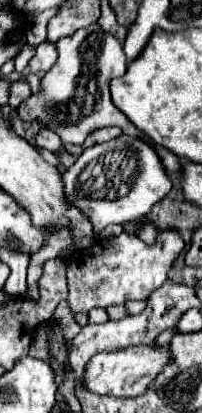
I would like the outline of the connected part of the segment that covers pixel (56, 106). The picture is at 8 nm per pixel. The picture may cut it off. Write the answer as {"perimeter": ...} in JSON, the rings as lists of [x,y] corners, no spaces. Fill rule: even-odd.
{"perimeter":[[[92,23],[84,29],[78,29],[74,35],[60,39],[56,43],[58,49],[58,61],[52,65],[48,73],[44,73],[40,81],[40,91],[32,93],[28,99],[24,99],[18,107],[22,121],[38,121],[40,127],[54,131],[60,135],[62,143],[74,143],[82,145],[86,137],[102,127],[120,127],[124,135],[142,139],[154,147],[158,157],[162,159],[162,165],[168,173],[180,171],[180,159],[176,155],[170,155],[164,147],[158,147],[150,137],[136,131],[136,127],[122,115],[118,107],[114,107],[110,99],[108,85],[114,77],[122,77],[128,69],[126,55],[122,51],[122,45],[116,37],[106,33],[98,23]]]}

